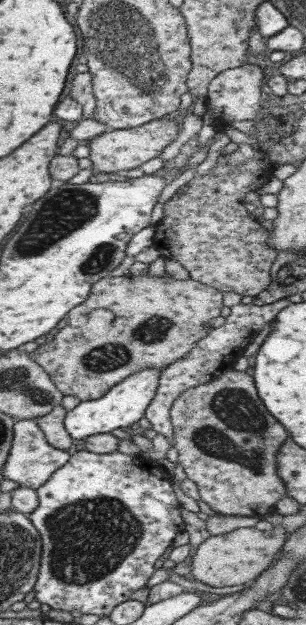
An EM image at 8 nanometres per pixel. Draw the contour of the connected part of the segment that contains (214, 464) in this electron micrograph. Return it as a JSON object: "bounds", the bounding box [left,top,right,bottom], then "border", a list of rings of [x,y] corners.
{"bounds":[169,369,287,518],"border":[[[227,369],[218,378],[185,390],[172,403],[169,419],[174,437],[173,446],[178,454],[176,464],[184,470],[186,478],[196,484],[200,500],[210,510],[217,515],[259,518],[276,513],[275,502],[285,496],[285,488],[283,479],[277,475],[275,456],[279,452],[279,444],[285,442],[287,432],[263,408],[247,372]]]}

